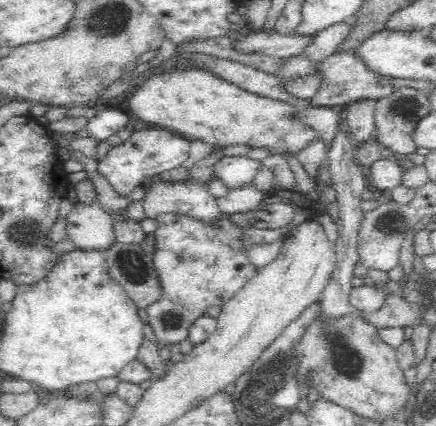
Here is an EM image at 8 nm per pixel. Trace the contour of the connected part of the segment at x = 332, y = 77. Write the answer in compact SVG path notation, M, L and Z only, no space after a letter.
M351 51L329 55L326 59L315 62L314 68L315 76L317 76L317 80L319 80L319 85L317 85L315 95L306 99L306 103L308 103L310 107L327 106L330 108L342 108L350 102L363 98L379 99L380 97L391 94L393 91L391 88L377 88L375 81L381 78L369 74L369 72L351 56Z

